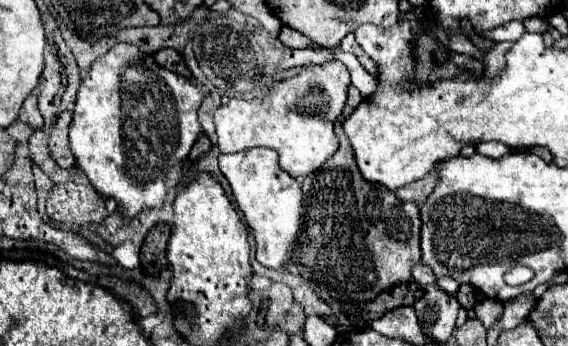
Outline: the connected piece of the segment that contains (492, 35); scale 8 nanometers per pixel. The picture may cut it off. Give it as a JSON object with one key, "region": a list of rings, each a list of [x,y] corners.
{"region":[[[512,20],[500,28],[494,28],[486,34],[486,38],[490,40],[496,40],[496,42],[502,42],[502,40],[508,40],[508,42],[516,42],[522,34],[524,34],[524,24],[520,20]]]}

